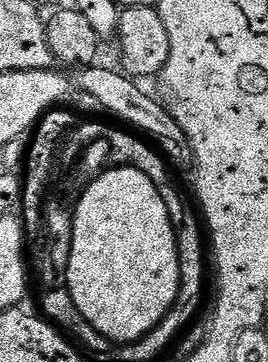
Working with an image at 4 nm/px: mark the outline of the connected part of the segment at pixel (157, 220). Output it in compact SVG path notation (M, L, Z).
M111 166L100 172L87 187L79 192L76 207L72 211L72 243L70 245L70 263L66 274L66 288L72 299L75 314L80 314L98 334L104 339L109 339L112 345L127 345L137 343L143 335L149 335L155 327L162 322L169 310L171 310L179 293L179 249L176 243L177 228L174 226L174 218L167 213L166 204L162 199L162 193L150 181L146 174L133 167Z

